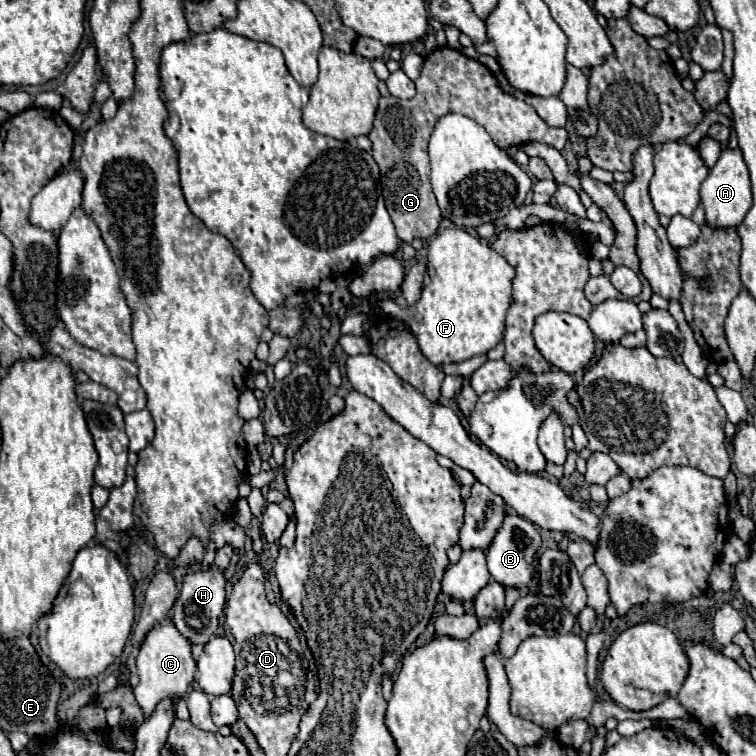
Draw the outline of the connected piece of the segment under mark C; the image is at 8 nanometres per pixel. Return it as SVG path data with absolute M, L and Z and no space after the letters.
M174 623L156 625L146 635L146 639L140 647L136 665L138 665L140 683L134 687L134 697L136 697L136 701L138 701L146 719L148 719L148 715L152 715L152 711L156 709L156 705L162 699L166 699L166 697L176 697L176 699L186 697L188 691L190 691L190 685L194 681L194 671L196 671L196 663L192 659L192 647L178 633Z

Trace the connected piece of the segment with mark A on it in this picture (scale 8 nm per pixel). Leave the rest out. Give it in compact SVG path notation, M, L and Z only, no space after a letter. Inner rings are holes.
M724 147L716 165L710 169L710 175L704 179L700 187L700 199L706 209L706 223L712 227L738 227L744 215L752 207L752 191L750 191L750 175L748 167L742 159L740 149Z

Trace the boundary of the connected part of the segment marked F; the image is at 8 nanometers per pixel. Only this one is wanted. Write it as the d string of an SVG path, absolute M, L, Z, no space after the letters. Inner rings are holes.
M446 229L428 243L428 271L430 285L424 287L418 303L406 309L406 313L420 315L406 317L406 323L416 335L426 359L434 365L444 365L486 355L502 341L516 269L486 241L462 229Z

